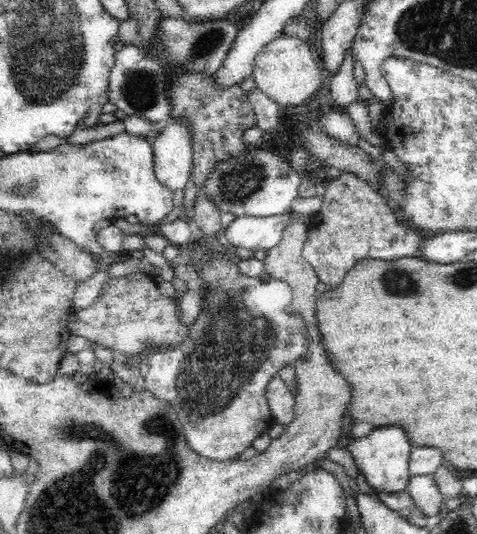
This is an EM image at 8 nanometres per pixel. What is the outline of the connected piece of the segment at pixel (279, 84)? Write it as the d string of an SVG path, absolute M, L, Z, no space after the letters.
M282 34L257 53L251 77L257 83L257 88L276 102L276 105L286 107L311 100L321 89L325 74L319 58L314 56L306 41Z

